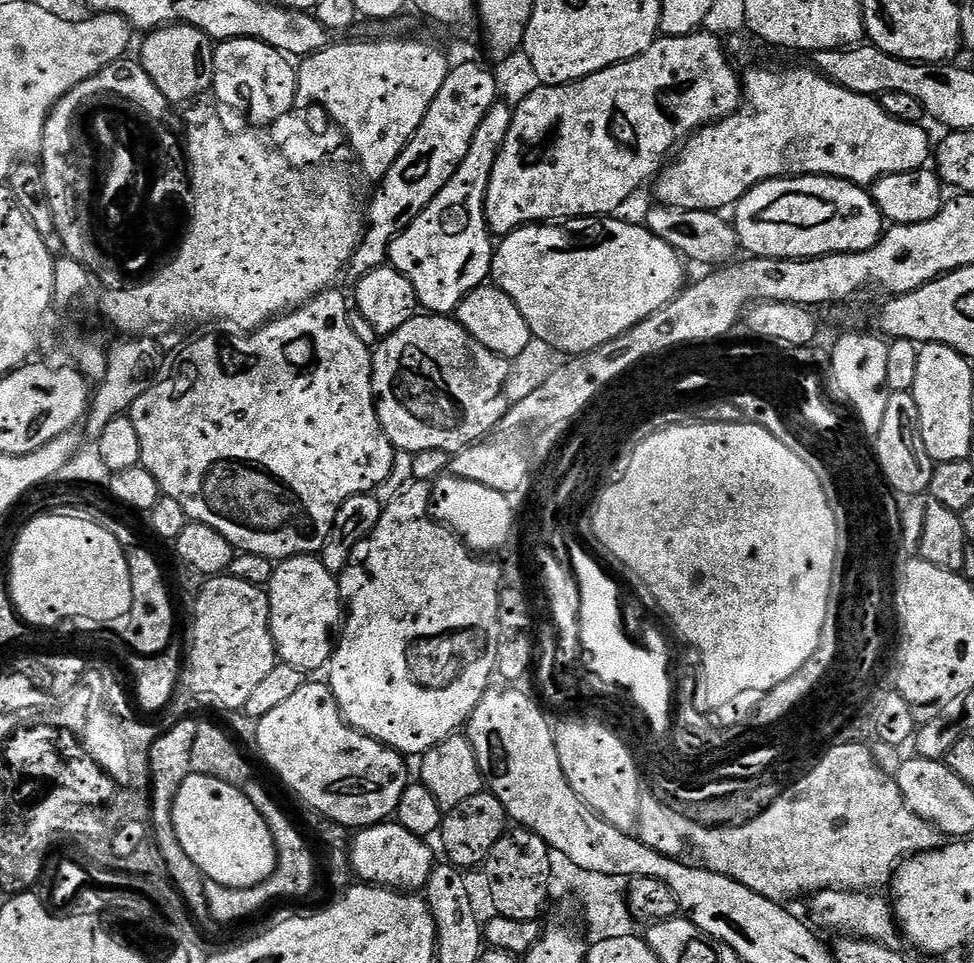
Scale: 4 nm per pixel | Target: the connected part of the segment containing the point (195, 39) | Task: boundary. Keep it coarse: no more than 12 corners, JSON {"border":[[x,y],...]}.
{"border":[[189,24],[143,37],[138,62],[173,105],[212,87],[214,41]]}

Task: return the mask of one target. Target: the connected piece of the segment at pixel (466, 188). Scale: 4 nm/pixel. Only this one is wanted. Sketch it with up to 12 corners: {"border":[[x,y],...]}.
{"border":[[513,109],[482,118],[462,166],[388,248],[428,314],[492,271],[486,194]]}

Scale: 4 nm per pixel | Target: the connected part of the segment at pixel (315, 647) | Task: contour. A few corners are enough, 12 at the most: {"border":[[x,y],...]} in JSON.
{"border":[[315,555],[273,567],[266,591],[279,663],[332,658],[337,577]]}

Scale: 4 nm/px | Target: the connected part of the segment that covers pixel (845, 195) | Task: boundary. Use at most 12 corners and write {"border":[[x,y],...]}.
{"border":[[764,180],[735,204],[749,257],[870,250],[886,231],[861,185]]}

